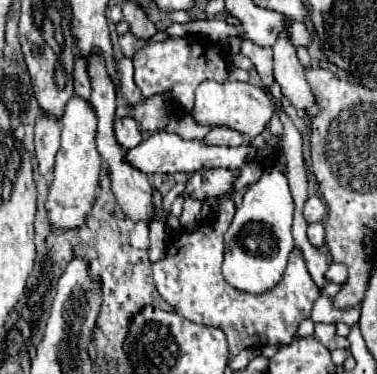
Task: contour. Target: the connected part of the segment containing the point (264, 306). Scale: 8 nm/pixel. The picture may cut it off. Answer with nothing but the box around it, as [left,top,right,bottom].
[153,197,321,357]

